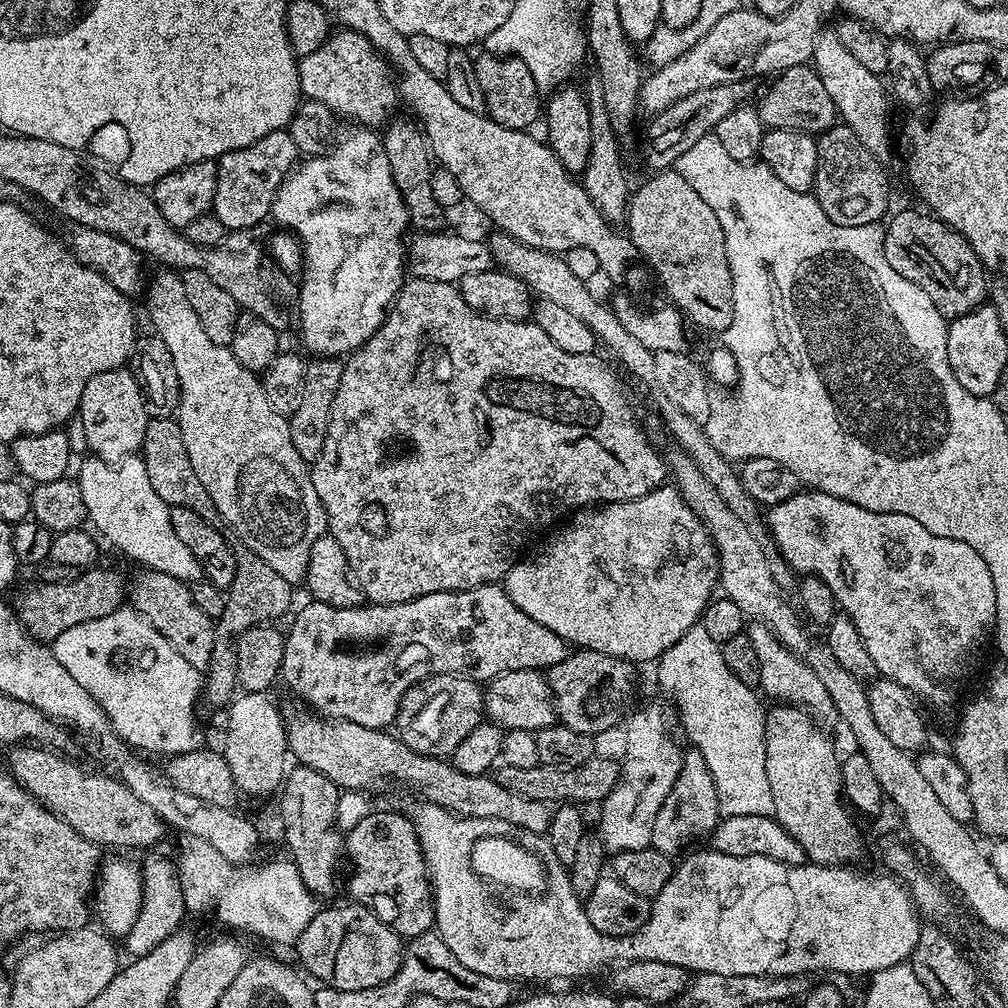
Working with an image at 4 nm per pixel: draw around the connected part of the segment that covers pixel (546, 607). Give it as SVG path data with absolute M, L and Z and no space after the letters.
M661 486L637 500L619 500L616 504L579 509L568 522L569 524L561 532L553 531L551 533L553 536L545 542L544 548L538 549L533 556L525 555L517 559L502 581L504 591L508 593L514 606L522 610L522 614L534 618L534 622L546 626L546 630L552 630L554 634L558 634L558 638L562 638L570 646L575 646L577 649L598 650L602 654L610 654L633 662L659 661L663 652L670 650L670 646L674 646L674 642L678 642L678 638L682 638L682 634L691 630L703 617L704 607L708 605L709 600L713 599L715 592L712 591L717 591L718 588L720 559L710 534L704 529L704 523L697 518L694 510L690 510L690 506L674 486Z

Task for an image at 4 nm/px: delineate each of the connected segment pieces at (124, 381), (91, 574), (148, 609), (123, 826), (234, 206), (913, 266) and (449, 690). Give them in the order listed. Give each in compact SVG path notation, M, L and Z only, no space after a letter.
M127 367L94 374L80 392L78 421L84 431L84 440L92 451L89 453L97 460L119 462L125 456L139 453L149 419L150 408L144 389Z
M93 566L81 571L80 576L69 584L41 583L40 588L22 589L14 603L14 611L28 635L41 642L51 642L58 638L58 634L70 630L70 626L117 612L126 600L126 580L114 569L100 567Z
M140 570L133 580L130 580L130 604L141 616L148 617L150 626L190 662L190 666L205 669L210 662L210 650L214 650L214 638L216 637L216 625L213 617L202 614L198 610L194 598L190 598L190 590L185 581L178 578L170 578L170 574Z
M16 746L9 752L12 753L8 756L8 766L6 766L6 768L7 771L11 773L11 776L16 779L17 782L20 783L25 790L34 797L34 799L36 799L36 801L59 816L60 819L68 823L69 826L71 826L78 834L82 834L82 836L90 842L99 846L106 846L106 844L109 844L112 848L148 848L151 844L158 843L160 835L162 835L163 832L166 832L166 825L164 821L161 820L160 816L156 814L154 810L146 804L146 802L142 802L142 798L138 798L137 795L133 794L133 792L131 792L129 788L127 788L127 786L125 786L115 775L107 774L108 776L103 776L100 772L87 772L82 765L75 764L72 760L67 760L66 757L60 756L64 754L61 754L59 751L53 750L47 746Z
M287 130L271 132L242 150L230 150L216 161L212 212L226 230L256 228L269 219L272 203L282 182L297 163L294 138Z
M908 208L894 216L884 228L886 262L890 262L890 266L902 274L902 278L910 278L910 282L922 286L922 290L930 294L930 302L938 306L949 322L981 307L989 295L990 283L984 277L984 263L978 254L974 254L964 235L924 210L915 212Z
M464 674L427 676L406 690L400 699L400 712L394 721L401 742L423 756L451 757L455 750L482 722L484 694L477 681Z

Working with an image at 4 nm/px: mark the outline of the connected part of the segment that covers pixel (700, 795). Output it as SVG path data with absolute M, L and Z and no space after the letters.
M689 747L682 754L682 758L679 777L675 779L670 794L666 796L661 809L658 810L651 830L650 846L669 856L674 856L684 847L687 849L690 846L688 844L694 840L702 836L707 837L716 828L722 814L717 788L714 786L713 776L706 766L702 752L697 748Z

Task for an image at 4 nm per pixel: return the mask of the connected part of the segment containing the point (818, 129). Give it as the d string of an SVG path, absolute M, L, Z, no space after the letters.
M808 64L790 66L790 70L779 73L769 84L772 85L769 86L768 93L761 98L760 104L758 103L758 111L765 129L794 130L795 132L805 132L807 136L819 137L837 127L838 113L836 107L830 94L826 94L826 90L822 86L822 78L816 72L815 67Z

